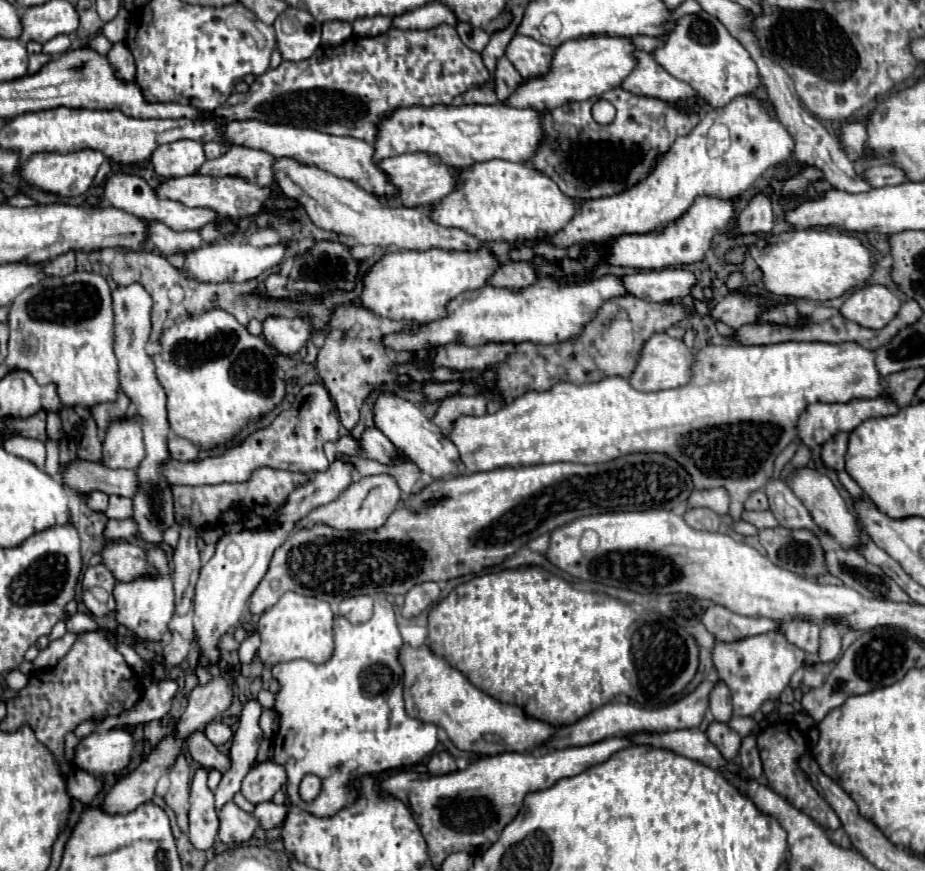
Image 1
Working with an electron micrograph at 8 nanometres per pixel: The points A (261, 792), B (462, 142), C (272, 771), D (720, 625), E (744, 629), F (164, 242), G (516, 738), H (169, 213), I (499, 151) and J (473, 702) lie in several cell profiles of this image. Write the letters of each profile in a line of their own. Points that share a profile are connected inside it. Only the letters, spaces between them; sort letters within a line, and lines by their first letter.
A C
B I
D E
F
G J
H

